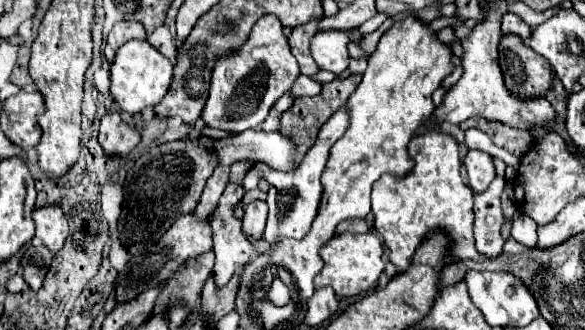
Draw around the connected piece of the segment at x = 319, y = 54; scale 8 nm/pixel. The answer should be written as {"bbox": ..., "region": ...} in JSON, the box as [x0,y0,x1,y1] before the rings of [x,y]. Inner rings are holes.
{"bbox":[310,30,356,74],"region":[[[328,30],[328,32],[314,34],[314,38],[310,42],[310,54],[320,70],[340,74],[348,68],[350,56],[348,56],[346,46],[350,44],[352,32],[356,32],[356,30],[350,30],[350,32]]]}

